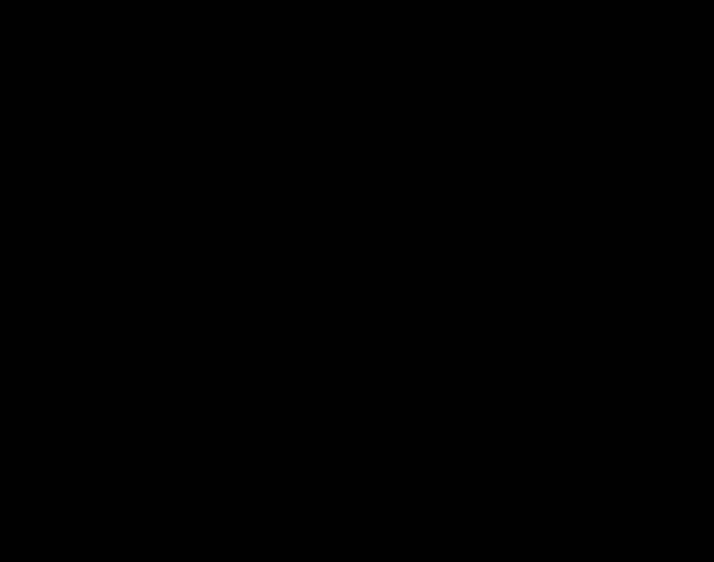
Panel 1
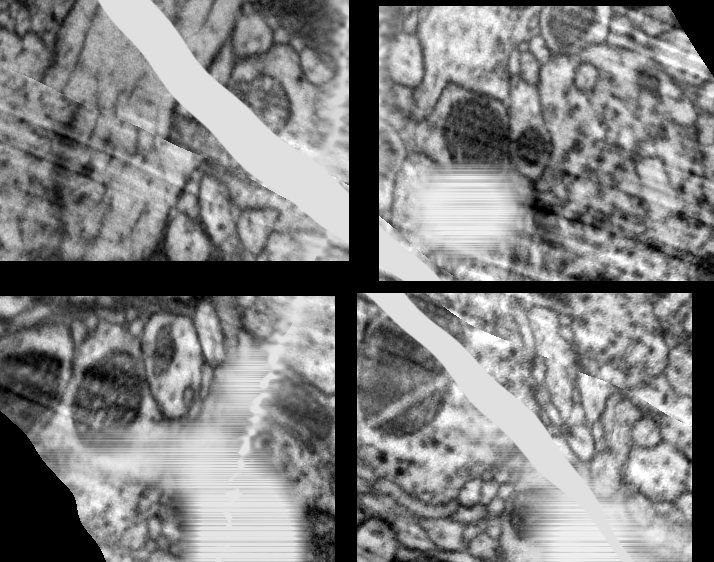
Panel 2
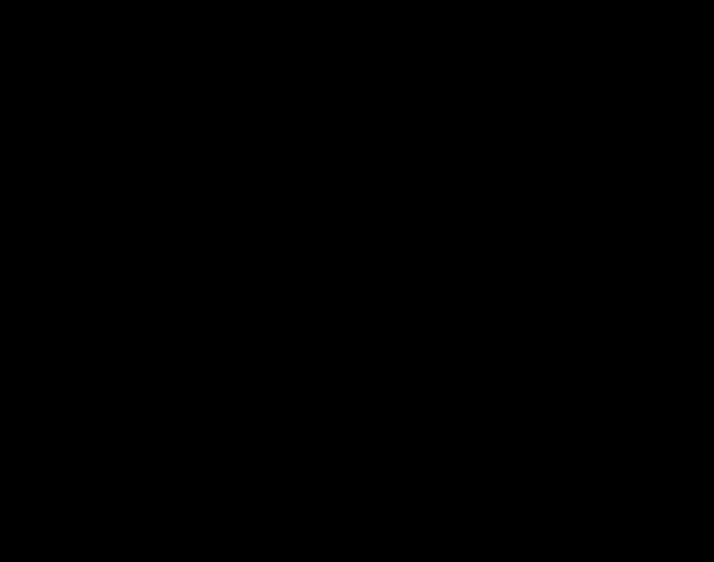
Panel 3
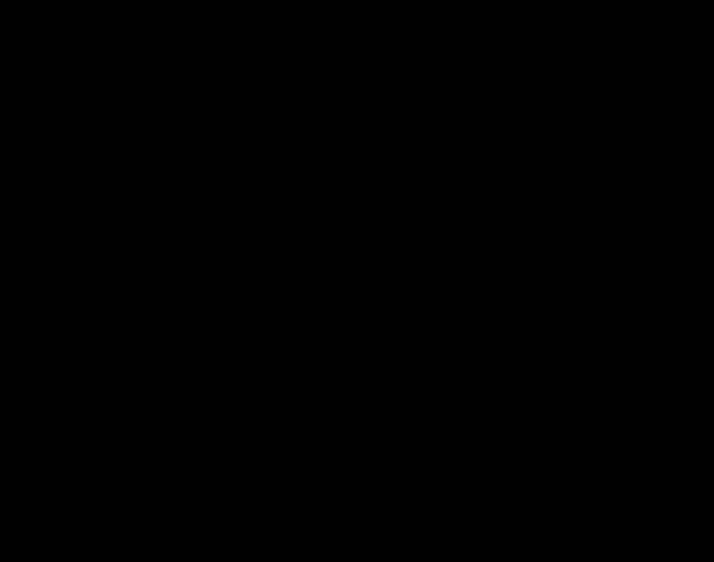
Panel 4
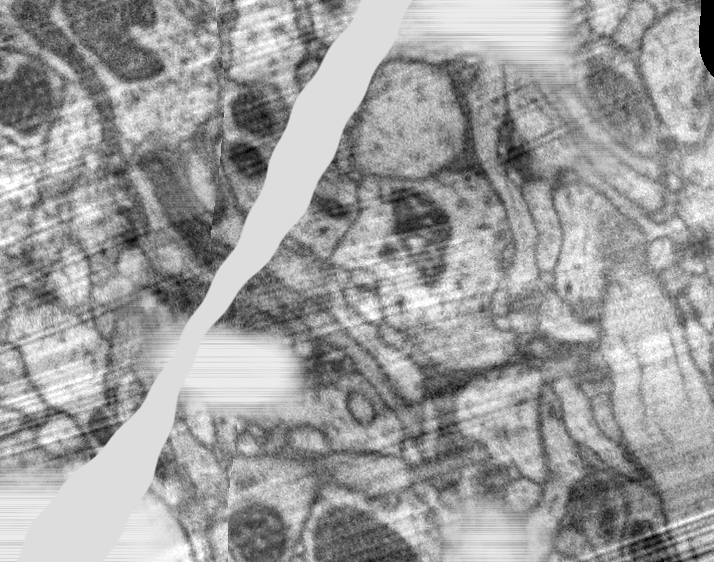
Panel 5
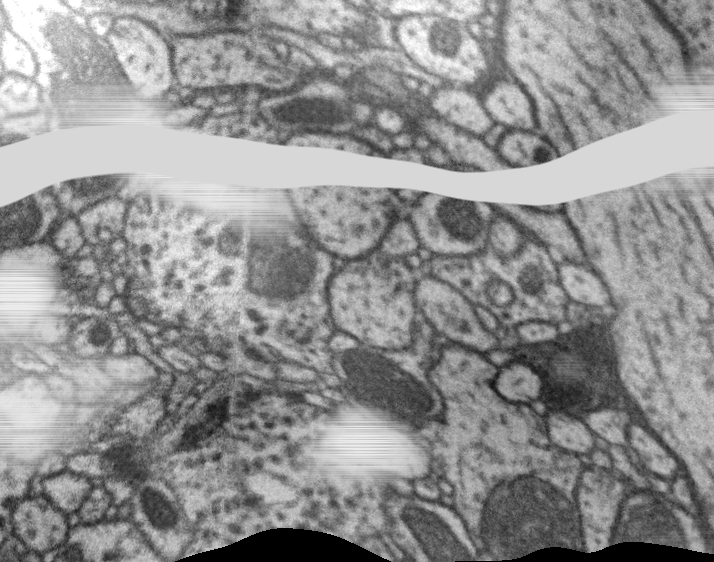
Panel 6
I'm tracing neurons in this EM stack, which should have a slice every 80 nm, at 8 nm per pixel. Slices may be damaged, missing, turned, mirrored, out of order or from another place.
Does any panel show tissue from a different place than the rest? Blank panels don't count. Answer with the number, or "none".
5

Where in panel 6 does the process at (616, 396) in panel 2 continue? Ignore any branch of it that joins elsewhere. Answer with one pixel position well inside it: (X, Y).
(92, 384)

